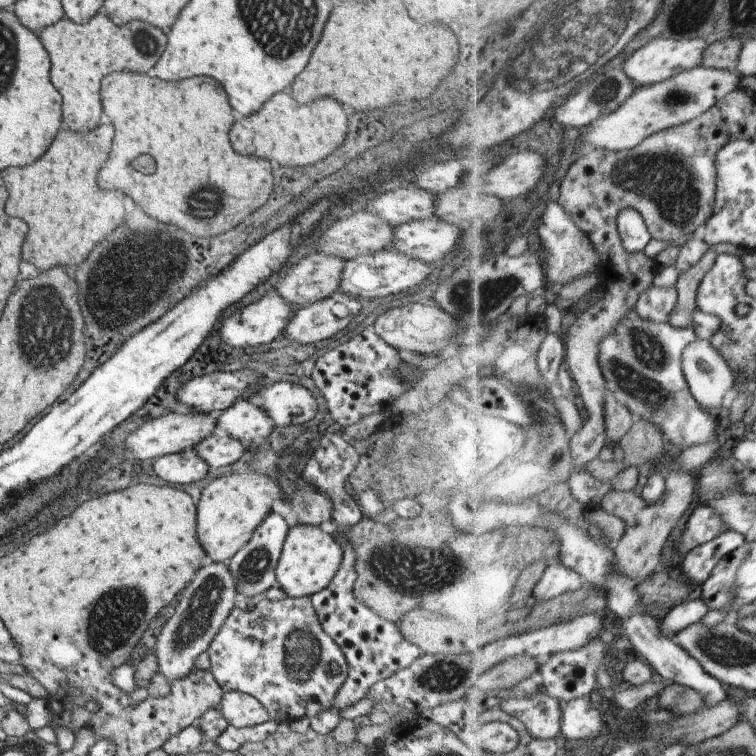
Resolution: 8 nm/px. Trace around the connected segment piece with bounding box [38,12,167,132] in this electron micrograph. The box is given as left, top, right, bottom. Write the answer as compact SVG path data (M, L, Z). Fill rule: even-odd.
M99 12L83 25L76 24L64 16L55 25L43 28L43 31L39 32L38 37L51 58L50 80L52 80L52 84L64 98L62 120L72 132L88 132L88 130L98 128L100 116L102 116L100 82L105 76L118 72L118 70L146 74L160 60L167 43L167 33L150 26L150 24L146 28L144 22L130 22L130 24L120 28L120 26L115 25L108 17L103 16Z

